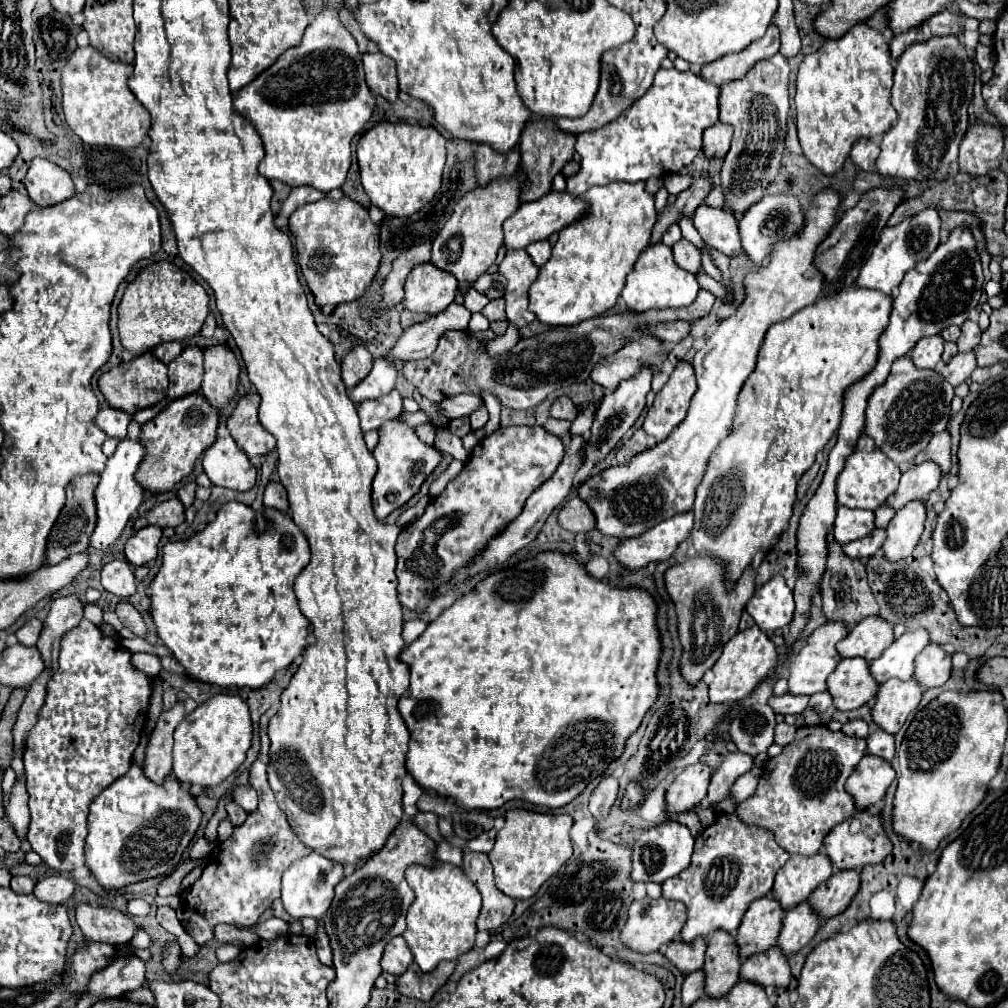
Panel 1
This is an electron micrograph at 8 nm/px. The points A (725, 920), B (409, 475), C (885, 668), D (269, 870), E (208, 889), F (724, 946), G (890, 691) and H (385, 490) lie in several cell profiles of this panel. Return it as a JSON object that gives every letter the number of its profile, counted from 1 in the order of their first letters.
{"A":1,"B":2,"C":3,"D":4,"E":4,"F":5,"G":6,"H":2}

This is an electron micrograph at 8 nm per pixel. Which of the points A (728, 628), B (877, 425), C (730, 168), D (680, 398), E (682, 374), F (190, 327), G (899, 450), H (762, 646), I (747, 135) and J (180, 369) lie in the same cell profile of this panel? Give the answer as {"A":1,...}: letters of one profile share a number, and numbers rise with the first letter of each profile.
{"A":1,"B":2,"C":3,"D":4,"E":4,"F":5,"G":2,"H":6,"I":3,"J":7}

